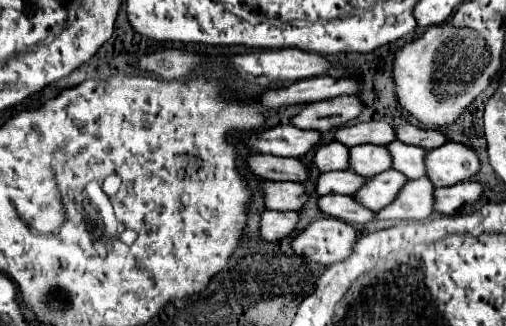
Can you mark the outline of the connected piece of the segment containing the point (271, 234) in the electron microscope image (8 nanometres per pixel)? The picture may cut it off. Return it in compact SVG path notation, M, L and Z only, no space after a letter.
M263 211L259 221L259 235L265 241L277 241L287 237L295 225L299 215L295 211Z

